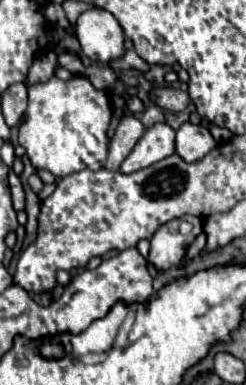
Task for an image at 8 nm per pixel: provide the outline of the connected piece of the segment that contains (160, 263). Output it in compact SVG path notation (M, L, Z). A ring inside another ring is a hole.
M189 214L175 218L173 222L167 222L165 226L161 226L151 238L147 264L159 272L169 270L171 266L177 266L183 260L191 242L199 236L201 226L203 226L203 220L197 216L189 216ZM183 222L191 224L191 232L185 232L185 236L181 232Z

